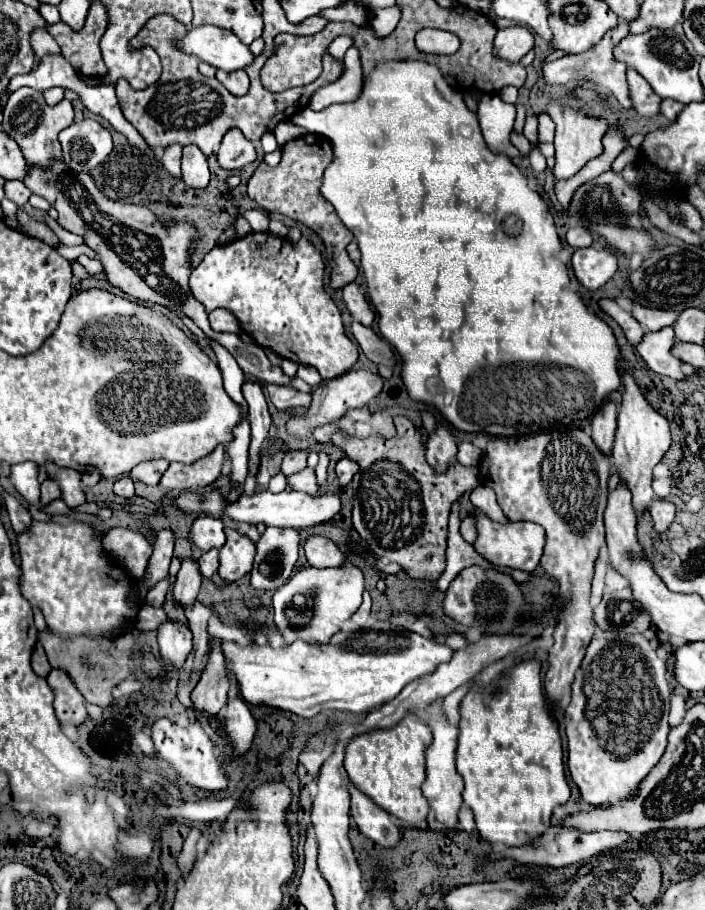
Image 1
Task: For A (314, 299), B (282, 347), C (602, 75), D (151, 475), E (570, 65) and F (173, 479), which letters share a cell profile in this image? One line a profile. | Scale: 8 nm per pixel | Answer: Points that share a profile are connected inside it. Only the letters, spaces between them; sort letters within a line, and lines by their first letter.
A B
C E
D
F

